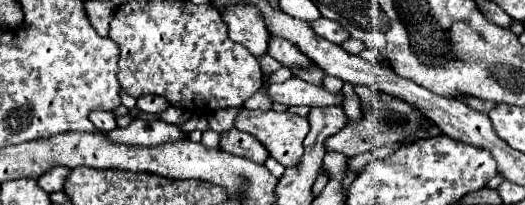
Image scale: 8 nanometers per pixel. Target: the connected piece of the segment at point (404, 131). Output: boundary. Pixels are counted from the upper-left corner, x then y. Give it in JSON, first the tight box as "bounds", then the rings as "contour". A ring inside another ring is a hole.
{"bounds":[325,94,429,158],"contour":[[[377,94],[379,98],[379,110],[373,110],[373,112],[367,112],[359,122],[347,122],[347,126],[343,130],[339,130],[337,134],[329,136],[325,140],[325,152],[341,152],[345,154],[347,158],[351,156],[357,156],[361,152],[367,152],[367,150],[373,150],[375,146],[387,146],[387,144],[397,144],[405,138],[409,138],[411,134],[415,134],[415,130],[419,130],[421,126],[427,126],[429,122],[413,108],[409,106],[407,102],[403,100],[395,100],[387,94]]]}

